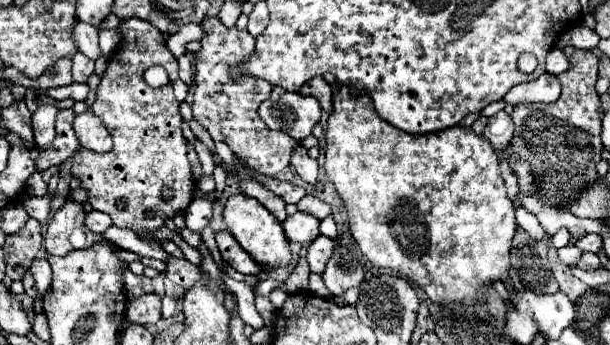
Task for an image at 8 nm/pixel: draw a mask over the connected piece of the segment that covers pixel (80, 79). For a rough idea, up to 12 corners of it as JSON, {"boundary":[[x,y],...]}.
{"boundary":[[80,51],[72,57],[72,77],[84,83],[94,70]]}

